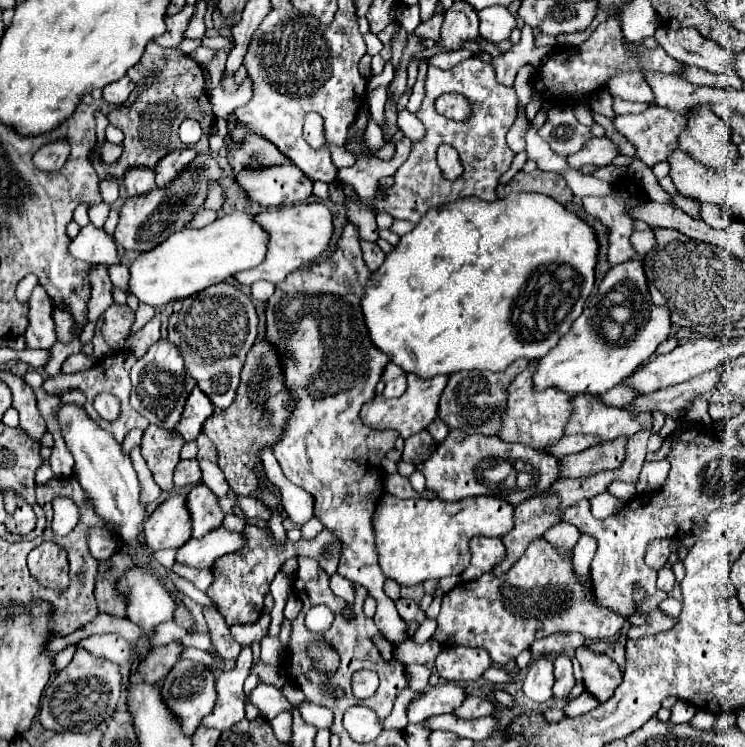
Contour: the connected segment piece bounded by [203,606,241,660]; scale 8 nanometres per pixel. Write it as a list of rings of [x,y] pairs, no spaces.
[[[203,606],[203,616],[209,626],[209,634],[213,640],[213,646],[217,650],[217,660],[237,660],[241,652],[241,644],[233,640],[229,634],[229,626],[225,624],[223,616],[213,606]]]

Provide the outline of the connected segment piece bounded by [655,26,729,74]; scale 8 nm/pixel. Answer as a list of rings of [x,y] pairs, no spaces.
[[[657,28],[655,34],[661,48],[675,60],[691,66],[699,66],[713,74],[723,74],[729,66],[727,52],[713,40],[703,38],[695,28]]]

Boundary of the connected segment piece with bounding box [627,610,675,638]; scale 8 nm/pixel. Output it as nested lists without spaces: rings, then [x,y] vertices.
[[[653,610],[653,612],[645,614],[645,618],[647,618],[645,624],[629,628],[629,632],[627,632],[629,638],[643,638],[643,636],[649,636],[649,634],[665,632],[665,630],[669,630],[675,624],[675,618],[669,618],[669,616],[661,614],[659,610]]]

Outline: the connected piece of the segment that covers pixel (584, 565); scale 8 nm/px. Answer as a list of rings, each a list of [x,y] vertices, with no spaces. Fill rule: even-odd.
[[[583,534],[573,550],[573,572],[577,574],[577,580],[579,580],[579,584],[583,584],[583,588],[591,586],[589,564],[591,564],[593,554],[595,554],[595,540],[591,536]]]

